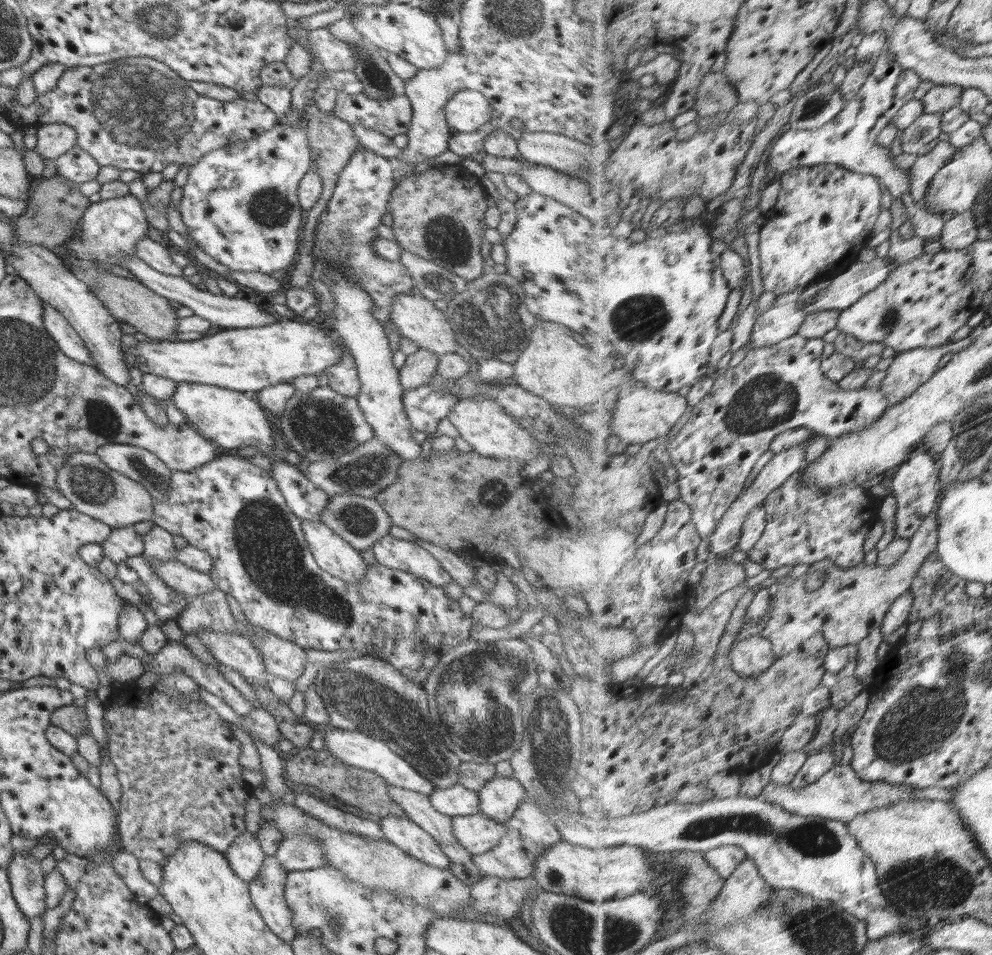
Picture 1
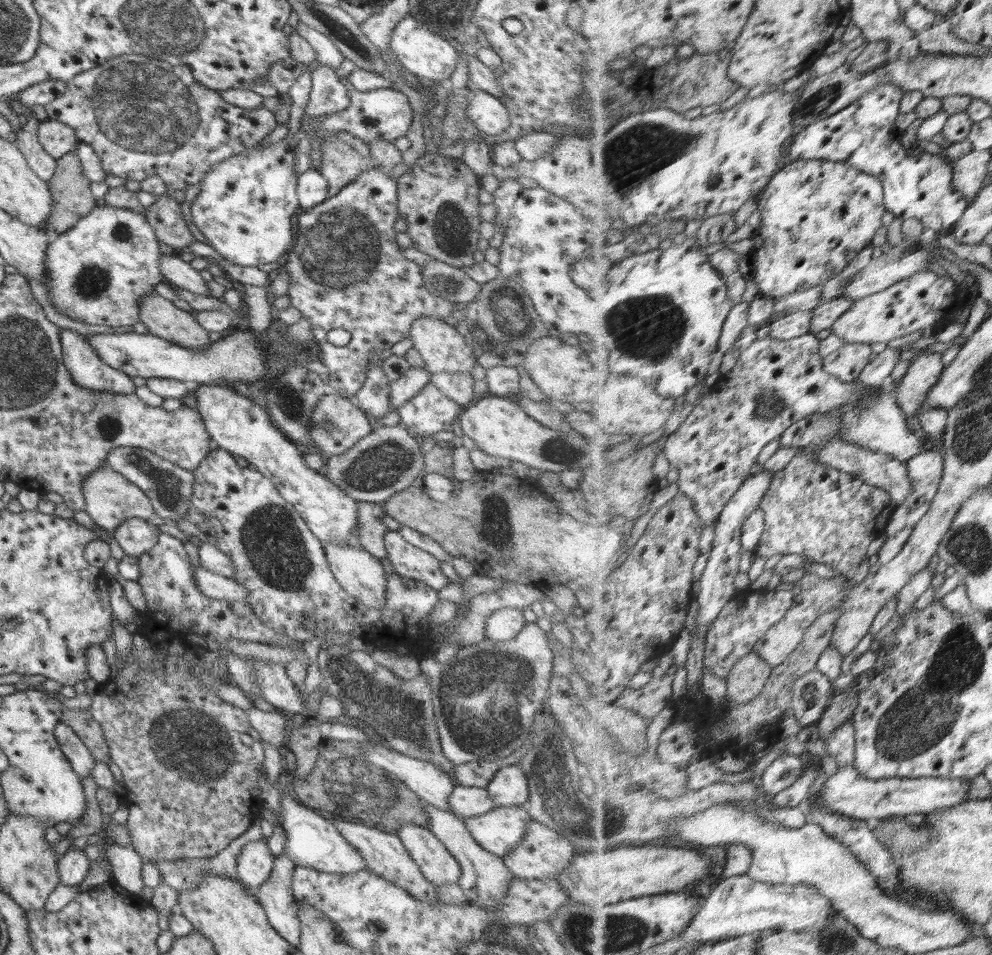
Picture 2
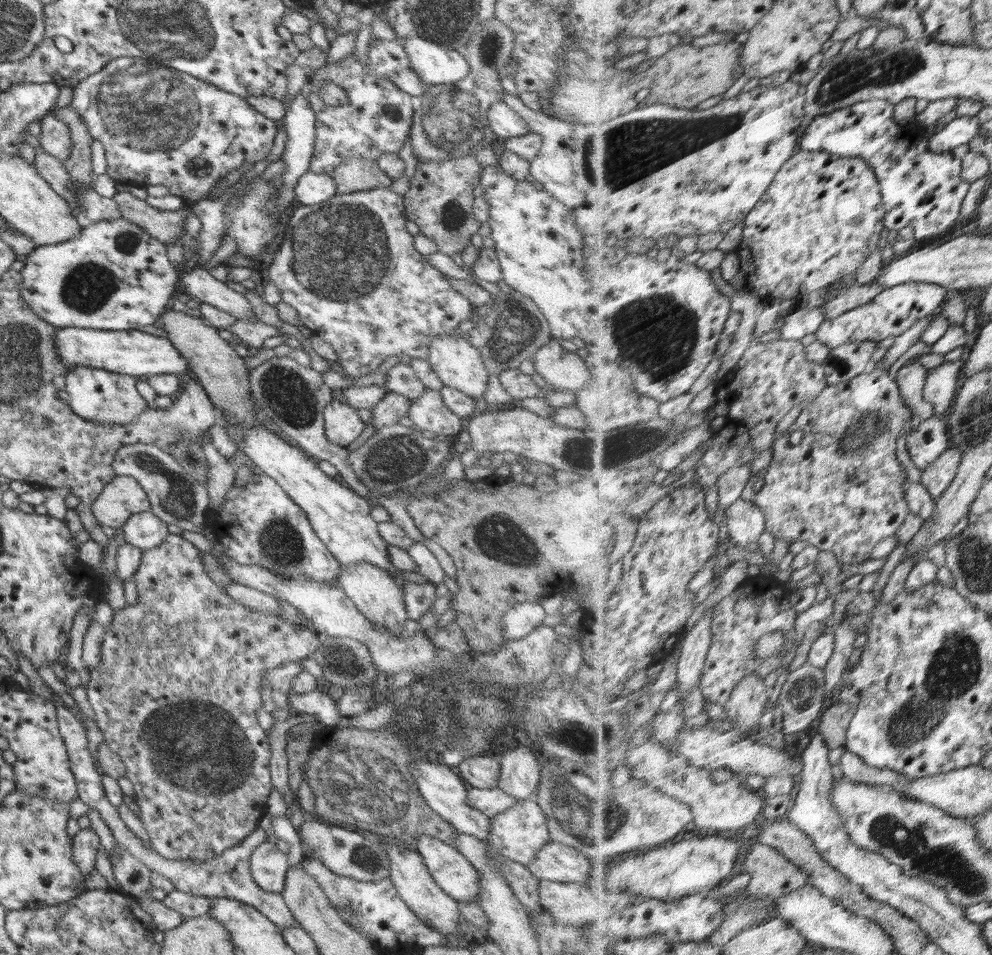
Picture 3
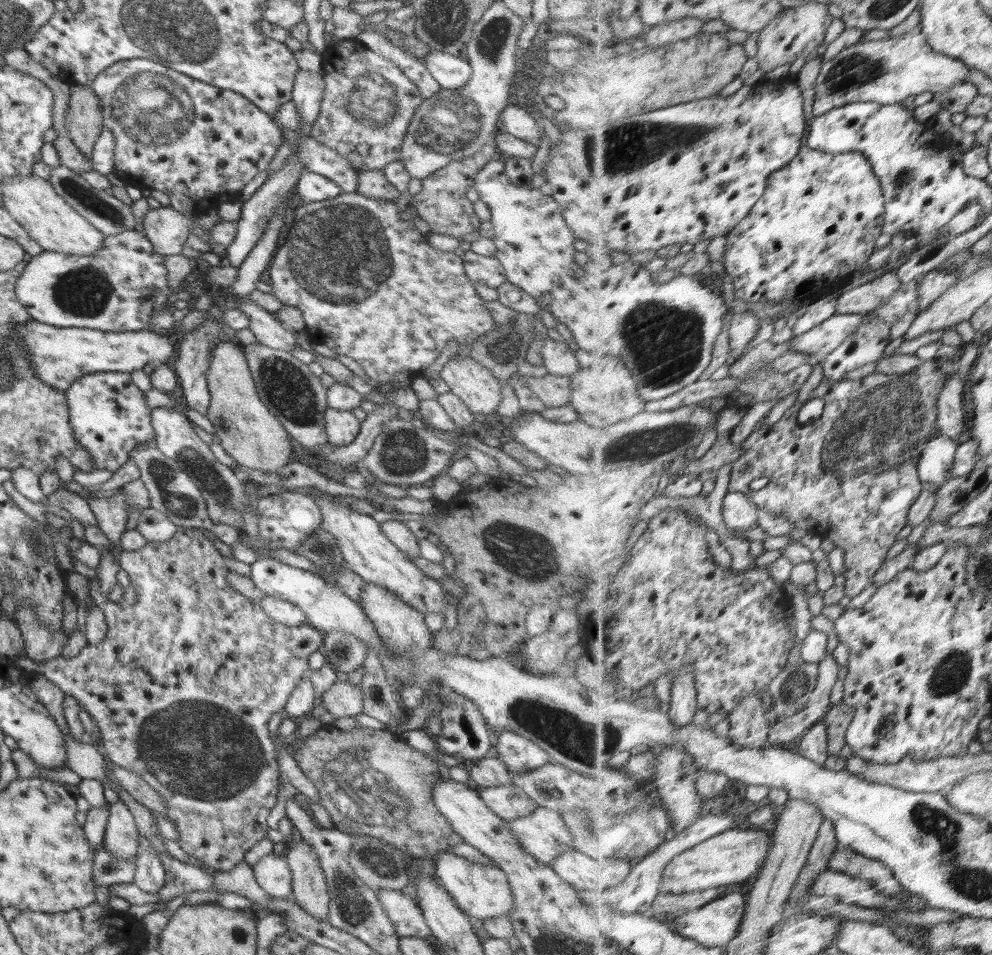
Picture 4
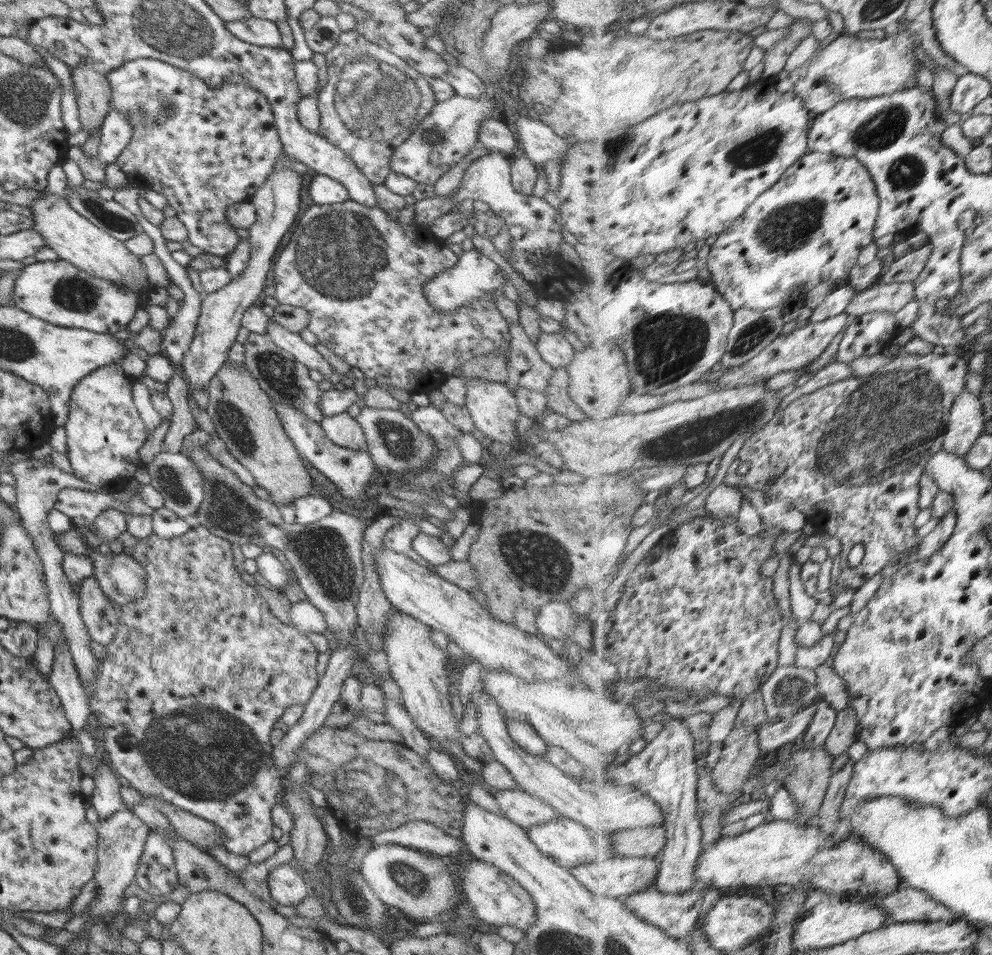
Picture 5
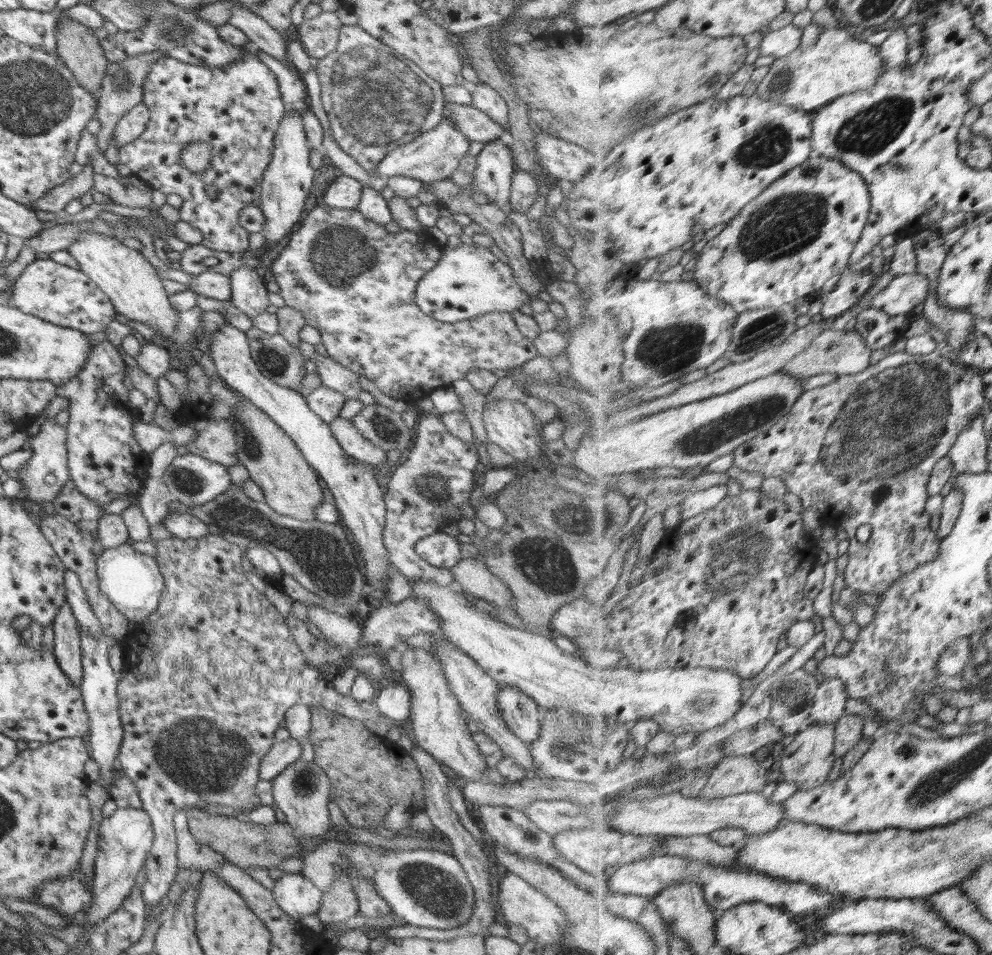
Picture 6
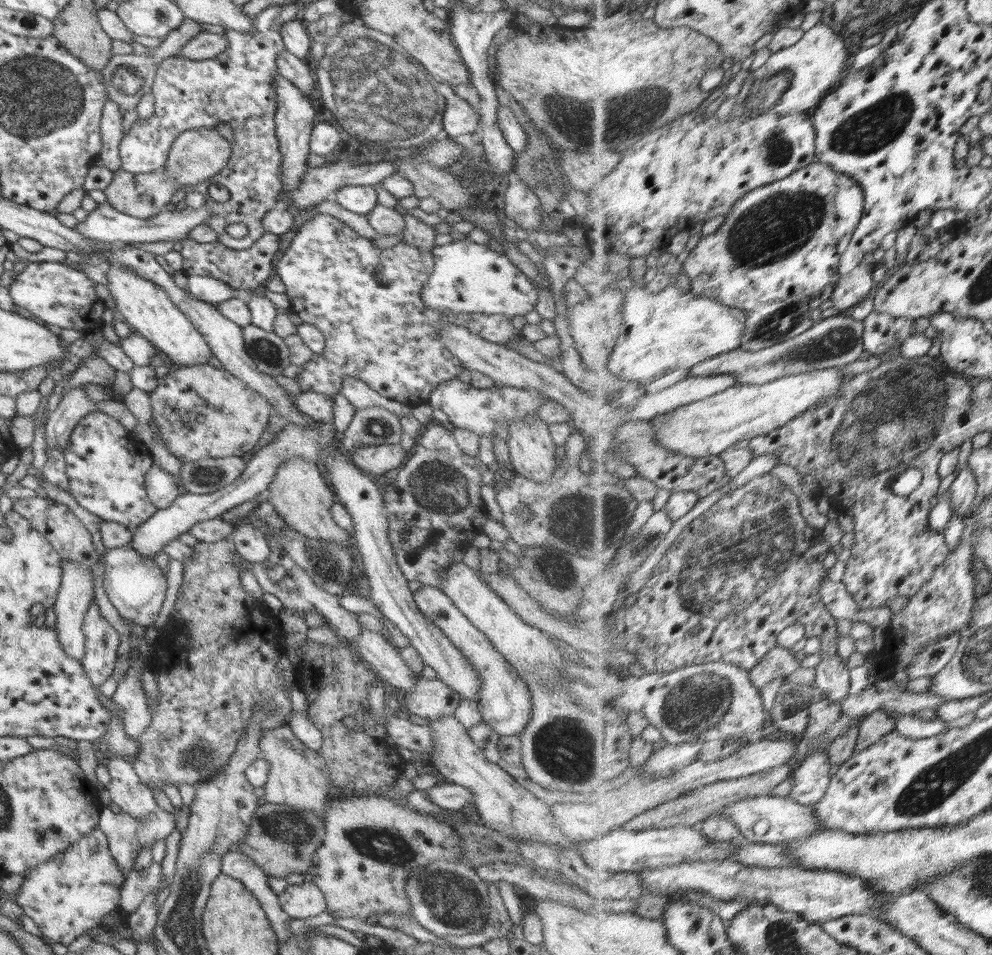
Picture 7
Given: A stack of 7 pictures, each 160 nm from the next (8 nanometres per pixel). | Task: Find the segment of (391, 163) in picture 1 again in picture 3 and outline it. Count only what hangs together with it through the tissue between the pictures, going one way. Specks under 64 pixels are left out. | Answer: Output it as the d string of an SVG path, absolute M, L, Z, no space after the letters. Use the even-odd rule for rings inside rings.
M390 187L336 194L320 204L312 206L296 205L296 207L292 218L288 220L287 230L281 235L276 245L274 261L270 264L268 270L268 278L280 290L282 301L296 310L299 321L311 330L312 335L316 335L332 346L337 354L335 366L343 377L359 378L368 376L368 374L375 374L378 366L388 356L401 357L403 354L407 354L410 358L427 359L429 344L431 344L435 334L451 335L453 332L459 331L460 323L470 322L473 306L468 302L467 298L464 298L463 294L456 292L456 289L449 283L444 273L438 271L422 254L416 251L413 244L413 236L407 232L405 227L407 218L404 216L403 198L395 194Z

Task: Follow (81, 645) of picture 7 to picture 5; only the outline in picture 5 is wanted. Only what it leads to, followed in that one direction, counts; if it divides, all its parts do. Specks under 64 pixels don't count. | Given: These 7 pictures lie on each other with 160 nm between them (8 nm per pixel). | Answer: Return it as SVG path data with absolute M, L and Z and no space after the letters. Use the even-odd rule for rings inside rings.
M58 641L53 650L53 670L48 682L54 688L72 730L80 731L91 720L91 706L67 646Z

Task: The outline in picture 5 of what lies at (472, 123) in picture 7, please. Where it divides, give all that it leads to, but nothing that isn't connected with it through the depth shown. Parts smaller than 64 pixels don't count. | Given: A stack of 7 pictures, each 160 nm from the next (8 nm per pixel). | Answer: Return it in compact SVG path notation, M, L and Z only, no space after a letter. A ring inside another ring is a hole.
M486 117L481 122L478 138L481 145L493 152L502 152L506 156L514 156L515 150L518 149L512 131L503 119Z

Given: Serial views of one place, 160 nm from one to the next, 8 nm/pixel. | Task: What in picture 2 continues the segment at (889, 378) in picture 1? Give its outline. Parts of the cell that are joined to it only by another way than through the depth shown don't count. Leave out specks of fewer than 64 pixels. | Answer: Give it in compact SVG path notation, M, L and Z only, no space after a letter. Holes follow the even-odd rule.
M917 353L910 360L906 375L901 379L896 397L899 405L907 411L910 418L915 418L923 400L927 400L929 392L940 382L941 375L947 369L942 353Z

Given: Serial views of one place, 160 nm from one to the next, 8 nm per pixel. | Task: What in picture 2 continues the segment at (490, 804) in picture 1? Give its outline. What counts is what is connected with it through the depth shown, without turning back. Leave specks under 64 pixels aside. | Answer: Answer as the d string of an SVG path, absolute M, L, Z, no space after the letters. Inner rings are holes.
M518 764L499 767L486 790L496 807L521 806L529 798L528 779Z

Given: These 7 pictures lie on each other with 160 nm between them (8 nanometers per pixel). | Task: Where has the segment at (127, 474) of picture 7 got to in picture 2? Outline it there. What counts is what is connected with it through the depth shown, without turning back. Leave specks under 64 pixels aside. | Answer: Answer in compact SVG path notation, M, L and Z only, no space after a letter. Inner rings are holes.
M62 329L55 333L58 345L58 354L62 356L66 370L73 376L73 381L82 388L90 390L99 390L99 392L113 392L114 394L132 394L137 386L132 382L132 378L126 373L120 372L111 366L108 366L89 345L87 337Z

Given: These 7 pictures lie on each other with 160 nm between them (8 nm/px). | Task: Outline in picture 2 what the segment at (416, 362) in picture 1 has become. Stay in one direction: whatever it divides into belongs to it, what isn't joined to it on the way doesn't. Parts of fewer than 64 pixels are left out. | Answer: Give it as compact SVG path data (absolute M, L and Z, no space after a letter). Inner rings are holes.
M413 366L406 372L400 372L400 379L389 383L392 409L408 402L419 390L431 382L431 376L427 368L414 368Z

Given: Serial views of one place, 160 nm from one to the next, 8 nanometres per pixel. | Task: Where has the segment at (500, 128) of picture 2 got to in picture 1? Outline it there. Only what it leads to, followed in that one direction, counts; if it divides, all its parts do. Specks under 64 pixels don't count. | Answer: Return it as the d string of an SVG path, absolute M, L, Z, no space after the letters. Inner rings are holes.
M472 89L458 90L444 106L445 127L452 127L458 133L474 133L491 121L491 106L485 96Z

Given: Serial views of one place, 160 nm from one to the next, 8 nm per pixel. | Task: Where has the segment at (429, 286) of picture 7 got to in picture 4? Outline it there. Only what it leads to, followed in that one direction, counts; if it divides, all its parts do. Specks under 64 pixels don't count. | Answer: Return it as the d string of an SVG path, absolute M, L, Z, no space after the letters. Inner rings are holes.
M468 251L464 252L462 260L466 276L473 284L485 284L497 289L507 281L504 267L495 257L486 258Z

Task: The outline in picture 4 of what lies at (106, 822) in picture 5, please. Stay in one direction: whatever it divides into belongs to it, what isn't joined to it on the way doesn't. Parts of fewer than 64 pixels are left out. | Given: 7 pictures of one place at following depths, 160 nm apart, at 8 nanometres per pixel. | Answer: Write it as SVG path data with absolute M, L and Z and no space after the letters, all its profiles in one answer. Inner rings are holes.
M122 800L109 804L109 819L101 847L126 860L138 852L138 829L131 810Z

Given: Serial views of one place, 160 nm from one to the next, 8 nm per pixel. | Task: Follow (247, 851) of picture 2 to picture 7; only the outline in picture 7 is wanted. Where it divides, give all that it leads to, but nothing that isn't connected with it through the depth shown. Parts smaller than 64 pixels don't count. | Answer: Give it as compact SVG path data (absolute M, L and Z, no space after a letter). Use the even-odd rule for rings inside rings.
M309 877L300 885L288 885L278 898L281 909L292 918L310 918L327 910L323 892Z

